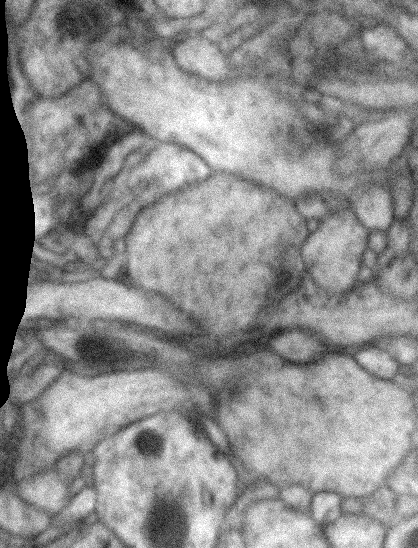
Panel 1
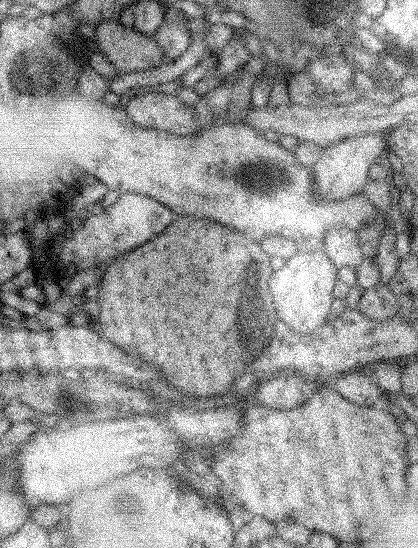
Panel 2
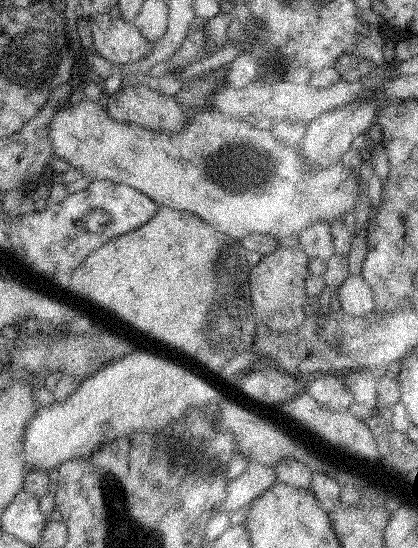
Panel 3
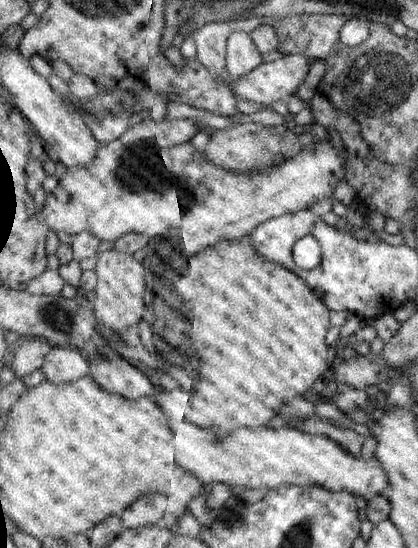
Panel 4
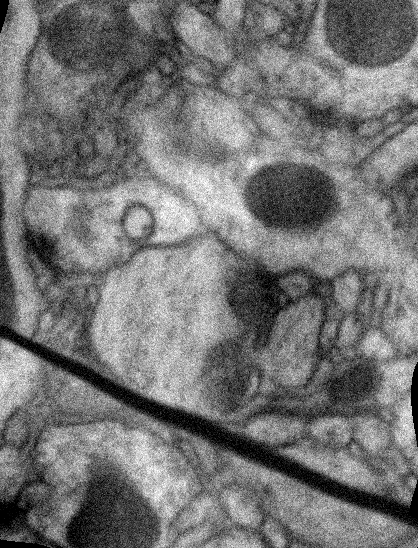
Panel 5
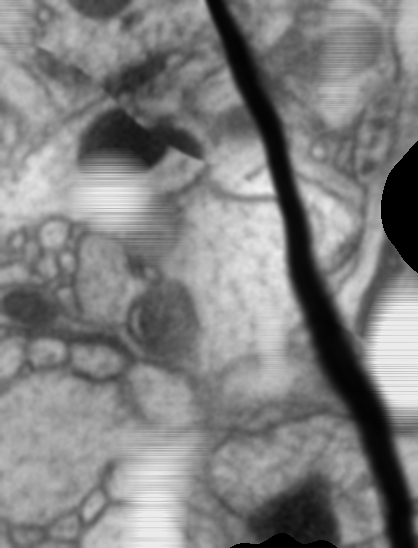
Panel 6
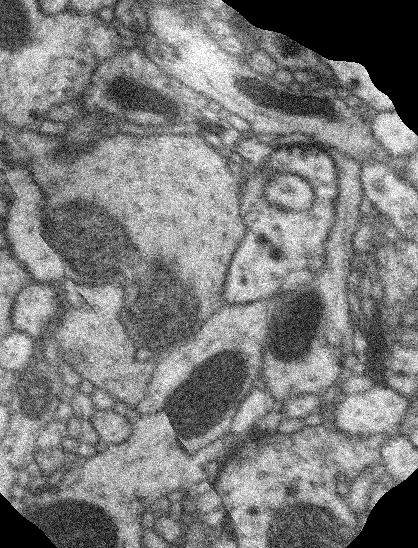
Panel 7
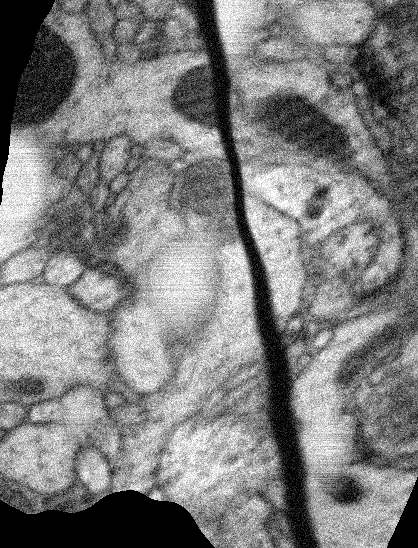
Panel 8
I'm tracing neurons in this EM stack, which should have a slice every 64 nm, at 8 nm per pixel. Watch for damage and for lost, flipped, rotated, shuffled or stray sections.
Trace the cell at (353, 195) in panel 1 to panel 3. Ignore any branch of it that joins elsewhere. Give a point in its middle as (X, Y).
(315, 241)

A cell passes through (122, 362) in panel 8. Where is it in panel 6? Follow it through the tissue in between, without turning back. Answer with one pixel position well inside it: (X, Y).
(164, 396)

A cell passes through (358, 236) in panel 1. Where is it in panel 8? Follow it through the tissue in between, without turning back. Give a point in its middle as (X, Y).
(135, 227)

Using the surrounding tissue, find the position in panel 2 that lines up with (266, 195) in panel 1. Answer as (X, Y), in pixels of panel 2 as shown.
(225, 230)

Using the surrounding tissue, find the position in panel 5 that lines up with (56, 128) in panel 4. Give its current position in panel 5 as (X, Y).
(398, 161)

